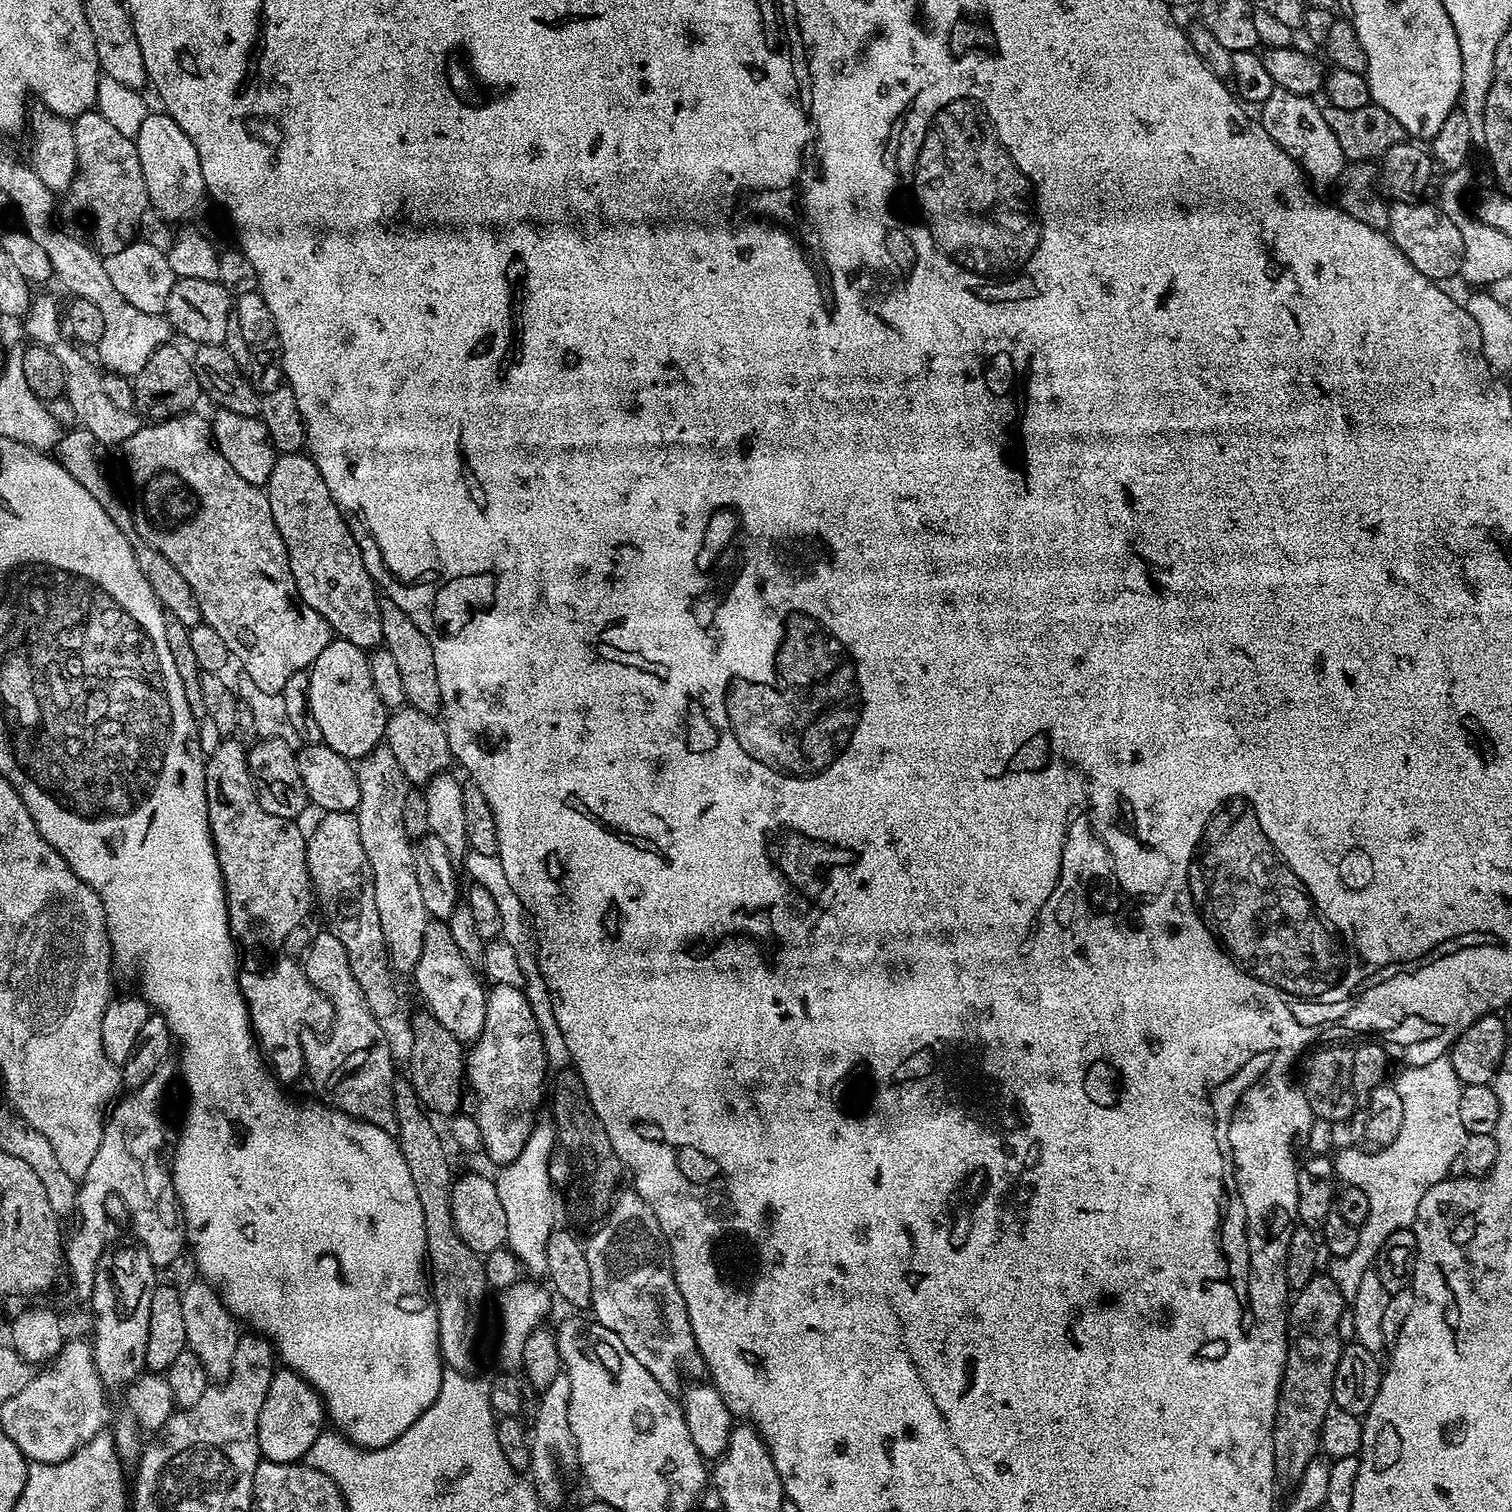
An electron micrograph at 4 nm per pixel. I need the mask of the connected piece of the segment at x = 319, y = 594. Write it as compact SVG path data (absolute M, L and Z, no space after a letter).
M303 451L277 455L274 470L270 470L266 491L270 502L270 514L274 514L278 534L282 534L282 542L288 551L288 565L292 571L296 589L306 602L306 606L318 610L318 614L326 618L326 622L339 639L365 650L381 647L384 635L378 585L366 570L362 562L362 550L350 526L344 520L344 513L336 505L334 498L330 498L330 490L326 490L326 482L322 482L322 474L312 457Z

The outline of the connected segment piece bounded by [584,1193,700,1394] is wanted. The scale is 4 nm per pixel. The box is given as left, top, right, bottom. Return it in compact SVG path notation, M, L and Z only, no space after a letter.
M638 1193L621 1196L604 1231L595 1229L589 1236L592 1237L586 1240L584 1253L586 1262L590 1262L591 1315L597 1324L606 1326L606 1330L614 1330L614 1334L622 1338L622 1346L626 1346L626 1350L630 1350L630 1354L634 1354L634 1358L638 1358L638 1362L646 1366L650 1374L654 1374L654 1382L658 1382L662 1390L679 1393L682 1388L680 1363L683 1360L699 1361L700 1351L690 1326L690 1314L686 1314L686 1302L682 1302L676 1276L672 1273L668 1241L664 1239L662 1226L658 1226L654 1210L650 1210L650 1206Z

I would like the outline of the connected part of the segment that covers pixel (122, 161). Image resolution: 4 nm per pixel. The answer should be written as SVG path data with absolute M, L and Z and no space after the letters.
M95 110L75 117L72 129L76 177L63 197L59 219L60 216L64 219L63 227L74 238L78 238L101 257L118 254L118 250L126 250L126 246L137 239L136 227L144 211L150 208L135 139L120 133Z

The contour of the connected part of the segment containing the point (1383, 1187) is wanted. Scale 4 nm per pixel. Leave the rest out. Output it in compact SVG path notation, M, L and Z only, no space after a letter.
M1447 1055L1434 1058L1434 1062L1426 1062L1422 1066L1405 1067L1403 1071L1394 1080L1398 1098L1402 1098L1402 1126L1394 1142L1376 1152L1364 1152L1363 1155L1359 1147L1347 1146L1334 1156L1335 1179L1341 1185L1361 1189L1369 1203L1369 1213L1359 1227L1358 1246L1354 1246L1349 1256L1335 1257L1332 1265L1326 1268L1327 1275L1332 1277L1348 1302L1354 1300L1362 1276L1375 1265L1376 1255L1386 1238L1395 1231L1411 1229L1415 1225L1422 1194L1426 1194L1430 1186L1449 1179L1451 1172L1448 1171L1455 1164L1457 1167L1469 1136L1458 1115L1462 1085Z

